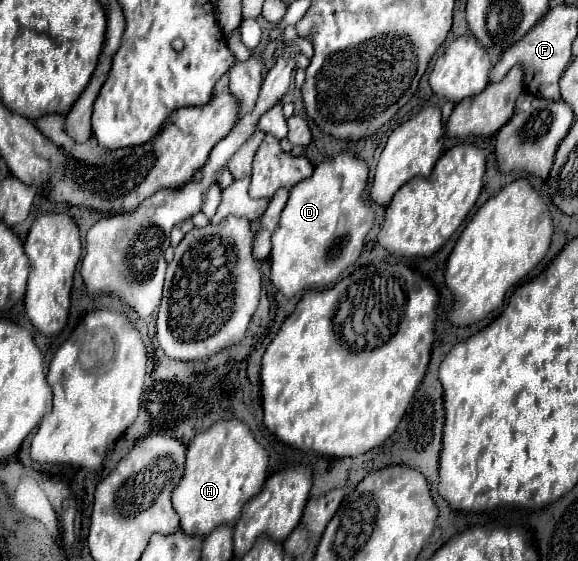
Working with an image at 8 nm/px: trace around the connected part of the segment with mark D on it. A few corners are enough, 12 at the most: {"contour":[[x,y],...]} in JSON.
{"contour":[[322,160],[272,236],[284,296],[330,288],[374,224],[368,164]]}

